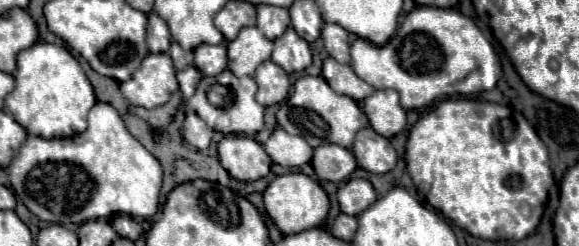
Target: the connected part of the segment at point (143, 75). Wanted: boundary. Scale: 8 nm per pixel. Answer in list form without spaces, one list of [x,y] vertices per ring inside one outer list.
[[[149,53],[133,77],[127,83],[121,83],[125,99],[155,99],[155,105],[161,105],[161,99],[169,99],[177,89],[175,67],[165,53]]]

